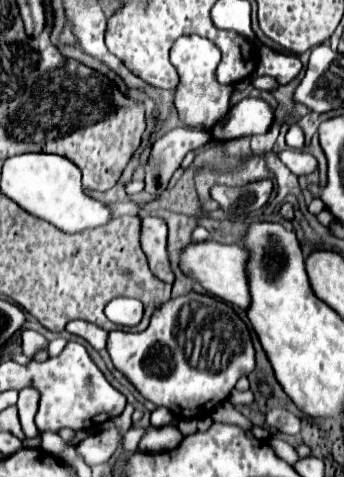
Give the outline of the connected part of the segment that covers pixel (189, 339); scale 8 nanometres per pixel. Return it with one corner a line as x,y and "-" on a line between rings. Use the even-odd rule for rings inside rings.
188,292
184,296
170,298
168,304
160,304
144,332
110,332
106,350
116,370
122,372
148,402
168,408
178,418
204,418
204,414
212,412
214,406
228,398
240,376
254,370
254,348
246,324
238,318
232,306
198,292

